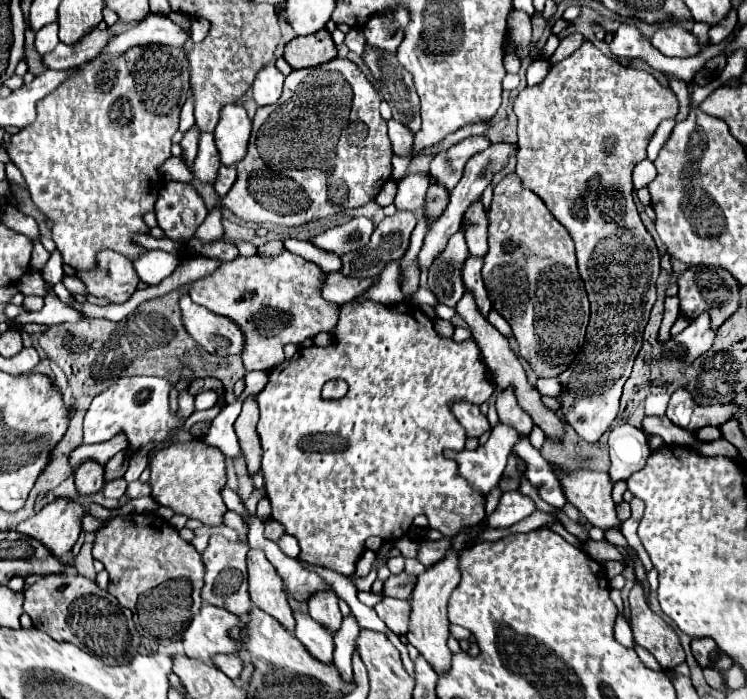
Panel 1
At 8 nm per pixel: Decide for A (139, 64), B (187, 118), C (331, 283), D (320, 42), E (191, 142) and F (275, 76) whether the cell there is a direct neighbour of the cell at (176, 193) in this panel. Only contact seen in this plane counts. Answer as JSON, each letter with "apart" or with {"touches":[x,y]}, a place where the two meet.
{"A":{"touches":[157,195]},"B":"apart","C":"apart","D":"apart","E":"apart","F":"apart"}

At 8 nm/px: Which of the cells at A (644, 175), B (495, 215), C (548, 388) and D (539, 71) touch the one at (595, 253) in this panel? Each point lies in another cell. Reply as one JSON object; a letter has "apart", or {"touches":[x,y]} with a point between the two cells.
{"A":{"touches":[632,172]},"B":{"touches":[575,261]},"C":{"touches":[561,387]},"D":{"touches":[542,78]}}

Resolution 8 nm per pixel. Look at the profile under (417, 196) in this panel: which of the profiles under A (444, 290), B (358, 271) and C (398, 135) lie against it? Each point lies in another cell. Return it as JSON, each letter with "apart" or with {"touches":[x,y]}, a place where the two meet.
{"A":"apart","B":{"touches":[407,209]},"C":"apart"}

